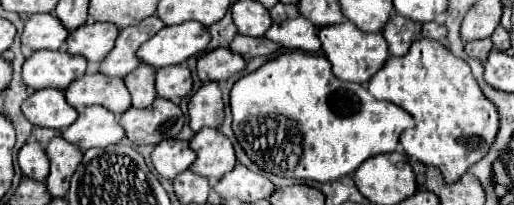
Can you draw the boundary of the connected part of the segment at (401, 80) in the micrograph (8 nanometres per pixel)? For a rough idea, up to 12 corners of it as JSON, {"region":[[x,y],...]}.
{"region":[[421,38],[367,88],[399,142],[453,184],[497,138],[469,64]]}

